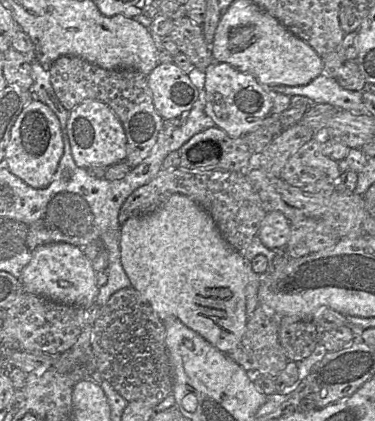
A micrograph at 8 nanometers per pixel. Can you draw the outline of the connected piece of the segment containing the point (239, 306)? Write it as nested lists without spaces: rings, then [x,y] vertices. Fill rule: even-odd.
[[[173,194],[151,213],[132,217],[120,229],[121,264],[131,287],[145,299],[161,321],[177,318],[223,353],[241,344],[246,331],[246,259],[222,237],[211,215],[194,200]]]

